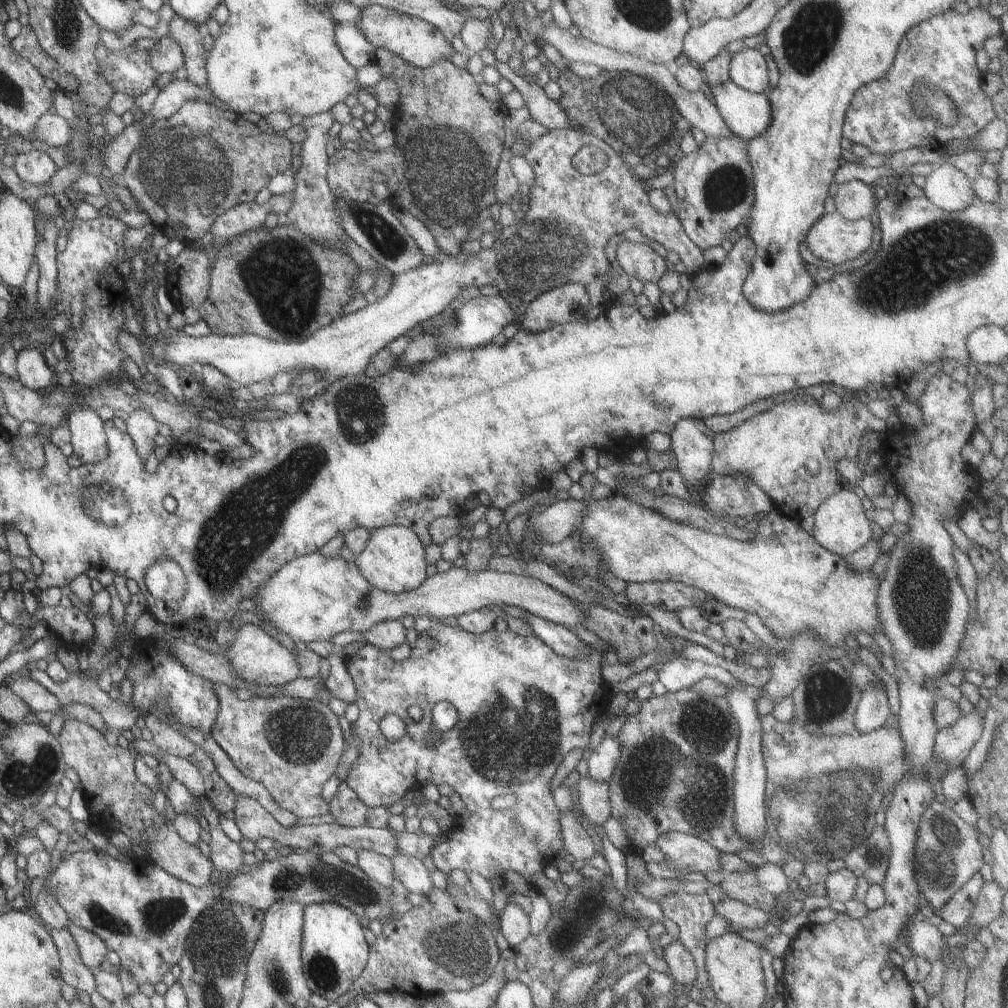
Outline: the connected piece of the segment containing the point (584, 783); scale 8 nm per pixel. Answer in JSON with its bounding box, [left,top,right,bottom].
[578,777,610,826]

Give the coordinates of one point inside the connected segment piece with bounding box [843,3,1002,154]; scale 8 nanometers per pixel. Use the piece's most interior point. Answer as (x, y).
(939, 52)

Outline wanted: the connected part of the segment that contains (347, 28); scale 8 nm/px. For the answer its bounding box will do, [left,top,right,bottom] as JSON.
[335,22,377,69]

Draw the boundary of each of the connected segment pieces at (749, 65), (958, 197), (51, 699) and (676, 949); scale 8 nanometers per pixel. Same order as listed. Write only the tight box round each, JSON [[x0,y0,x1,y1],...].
[[728,47,771,93],[924,163,975,212],[6,676,60,714],[664,937,697,986]]

